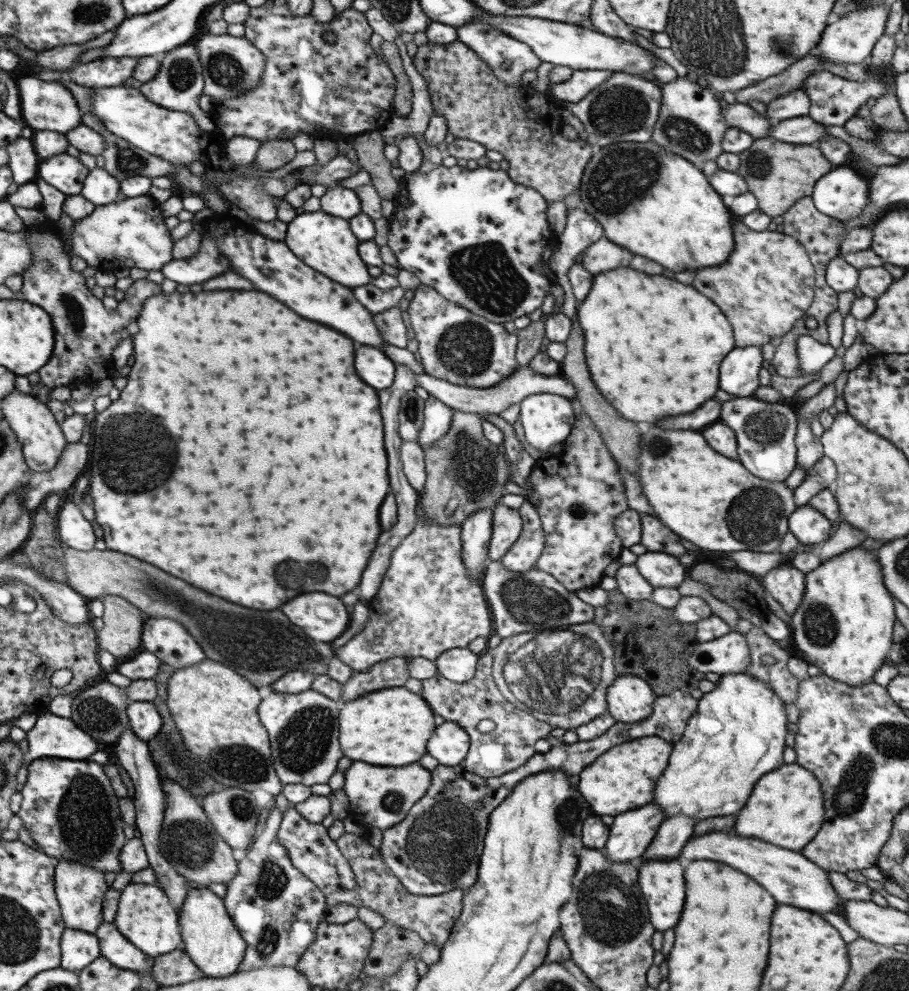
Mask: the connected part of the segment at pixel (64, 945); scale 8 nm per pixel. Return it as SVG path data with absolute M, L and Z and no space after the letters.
M65 927L61 936L60 967L79 972L101 955L95 934Z

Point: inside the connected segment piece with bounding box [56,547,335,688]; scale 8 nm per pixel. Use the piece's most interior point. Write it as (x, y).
(93, 574)

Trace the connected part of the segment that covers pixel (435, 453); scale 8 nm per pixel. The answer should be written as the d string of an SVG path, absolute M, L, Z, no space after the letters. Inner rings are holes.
M455 411L448 432L429 448L423 448L427 479L423 490L419 493L419 503L425 511L425 518L433 520L440 526L461 525L477 510L500 503L506 493L504 486L511 480L510 463L504 457L502 446L490 442L484 436L482 421L478 414Z

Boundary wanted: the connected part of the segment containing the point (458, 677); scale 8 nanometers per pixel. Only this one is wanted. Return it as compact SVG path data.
M459 647L440 654L435 665L444 678L462 684L474 678L479 657L467 647Z

